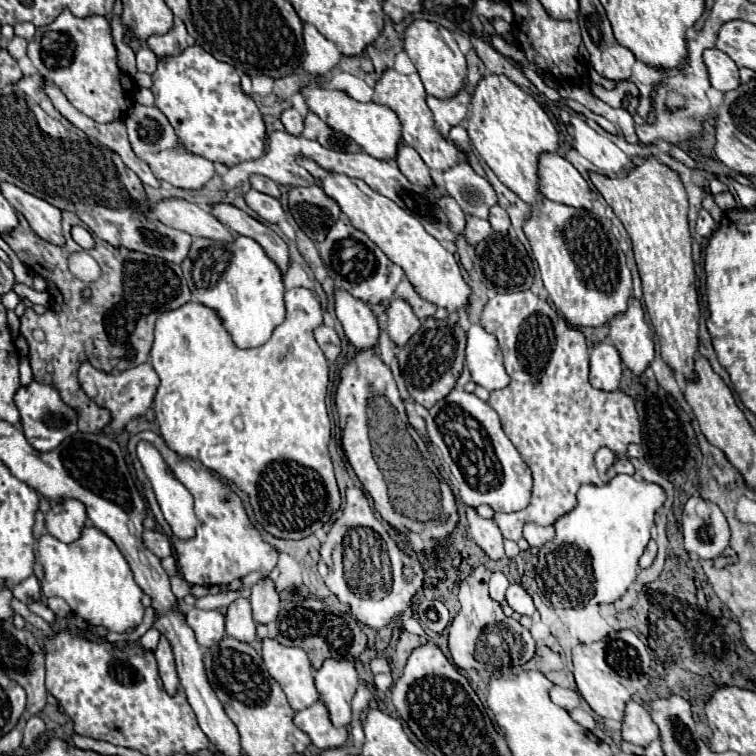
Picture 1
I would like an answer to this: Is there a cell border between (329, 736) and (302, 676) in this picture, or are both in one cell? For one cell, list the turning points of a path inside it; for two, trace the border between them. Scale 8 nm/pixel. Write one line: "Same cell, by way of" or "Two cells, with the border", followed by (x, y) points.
Two cells, with the border (295, 712), (301, 711), (302, 709), (306, 709), (306, 707), (310, 707), (310, 705), (313, 705), (320, 698)

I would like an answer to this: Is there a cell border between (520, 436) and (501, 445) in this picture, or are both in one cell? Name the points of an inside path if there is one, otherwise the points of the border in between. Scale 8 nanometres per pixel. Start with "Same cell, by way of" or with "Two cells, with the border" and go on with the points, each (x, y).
Two cells, with the border (487, 401), (488, 405), (498, 413), (504, 433), (512, 441), (518, 453), (526, 462), (526, 465), (532, 470), (533, 487), (531, 492)

